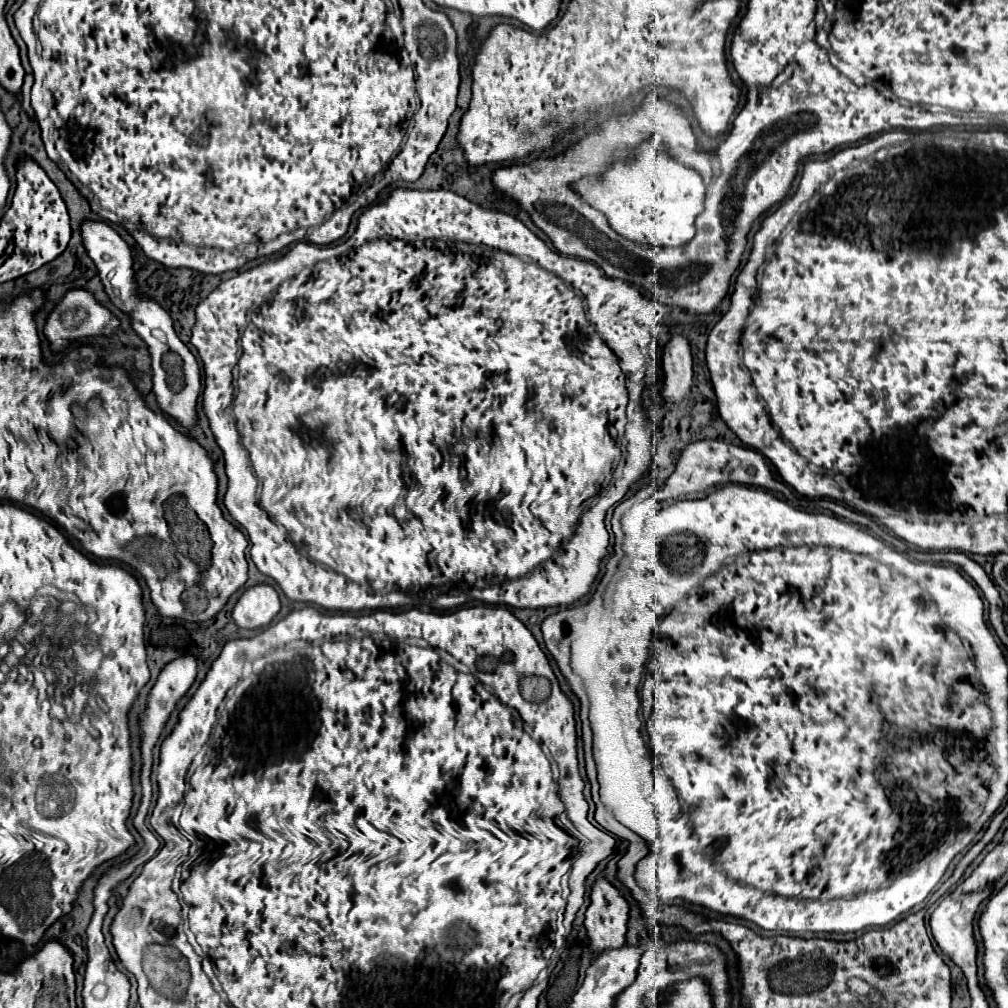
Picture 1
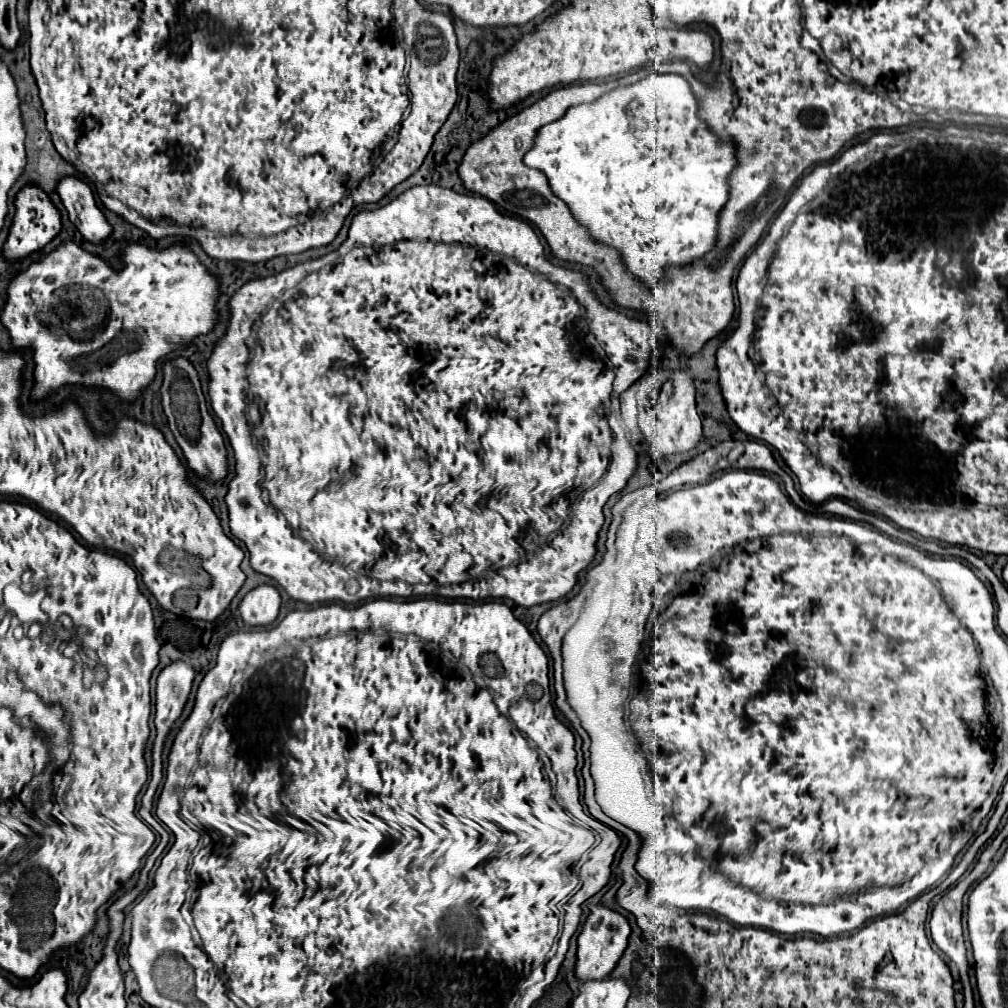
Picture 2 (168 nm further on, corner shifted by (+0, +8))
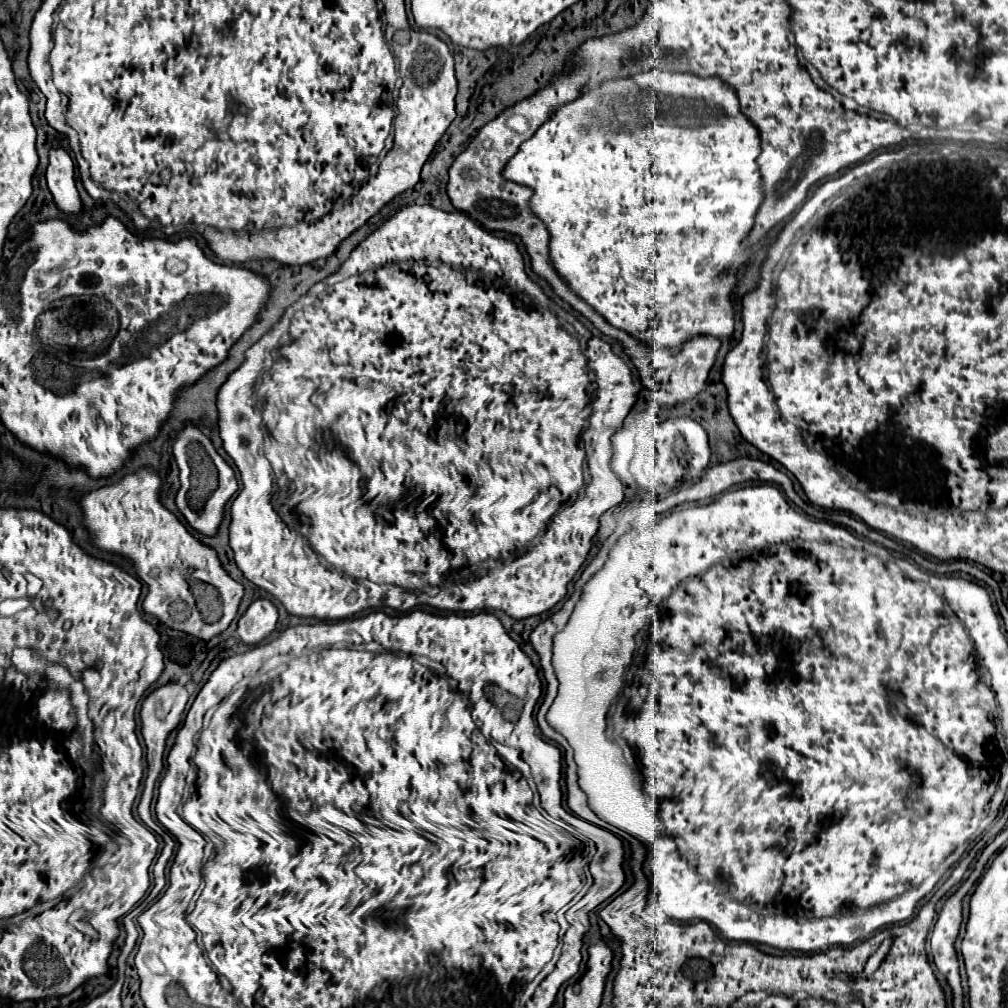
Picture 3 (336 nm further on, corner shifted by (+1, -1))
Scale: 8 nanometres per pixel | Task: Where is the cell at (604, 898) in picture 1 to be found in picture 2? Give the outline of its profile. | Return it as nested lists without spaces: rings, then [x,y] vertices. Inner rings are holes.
[[[594,905],[590,909],[592,911],[578,937],[578,961],[576,961],[576,969],[574,969],[574,975],[582,983],[604,979],[616,967],[618,959],[622,957],[626,943],[628,943],[628,935],[630,935],[630,925],[624,915],[618,915],[616,911],[610,911],[606,907],[598,907],[598,905]]]

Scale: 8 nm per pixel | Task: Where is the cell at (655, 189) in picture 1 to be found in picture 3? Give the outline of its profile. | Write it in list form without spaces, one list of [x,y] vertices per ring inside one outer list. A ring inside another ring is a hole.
[[[653,68],[651,72],[641,72],[627,80],[603,82],[599,88],[579,96],[575,102],[561,106],[561,110],[557,110],[557,114],[549,122],[545,122],[537,134],[521,144],[519,152],[505,166],[503,176],[535,190],[535,196],[531,198],[531,208],[535,216],[539,216],[549,228],[551,262],[555,270],[565,280],[569,280],[569,284],[581,298],[589,302],[609,324],[629,332],[643,342],[649,342],[653,348],[671,348],[671,352],[679,352],[681,344],[691,336],[713,334],[719,338],[729,338],[733,332],[733,308],[729,302],[729,294],[735,286],[737,268],[743,266],[749,258],[749,248],[743,248],[743,240],[751,230],[755,212],[763,200],[761,174],[755,162],[759,152],[761,148],[757,130],[741,114],[735,92],[727,88],[721,80],[699,78],[693,74],[661,72]],[[725,268],[731,268],[731,274],[719,278]]]

